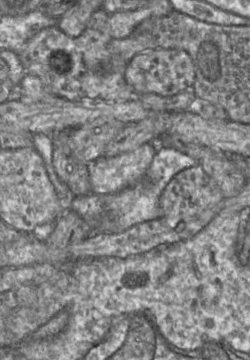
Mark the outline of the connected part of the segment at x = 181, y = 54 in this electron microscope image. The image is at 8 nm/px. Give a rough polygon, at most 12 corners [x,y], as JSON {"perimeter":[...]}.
{"perimeter":[[148,50],[126,66],[138,96],[192,90],[184,50]]}

